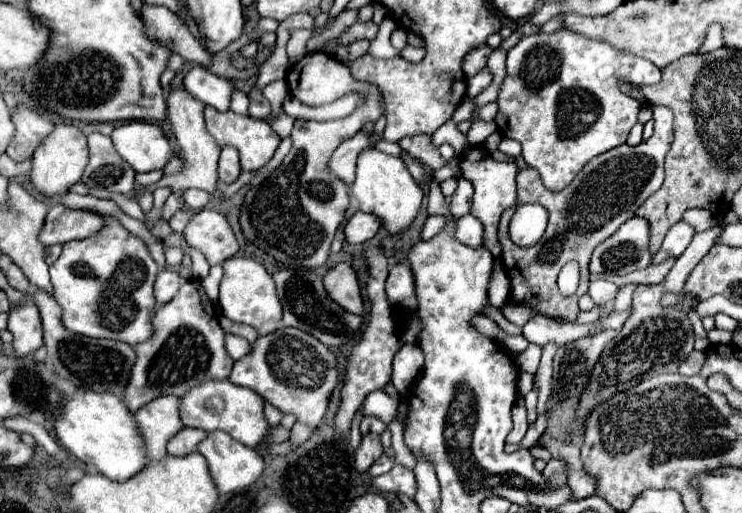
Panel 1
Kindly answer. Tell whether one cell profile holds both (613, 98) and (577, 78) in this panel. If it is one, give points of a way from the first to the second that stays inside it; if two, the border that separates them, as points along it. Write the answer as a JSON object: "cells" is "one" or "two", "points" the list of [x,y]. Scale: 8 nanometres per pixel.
{"cells":"one","points":[[595,88]]}

